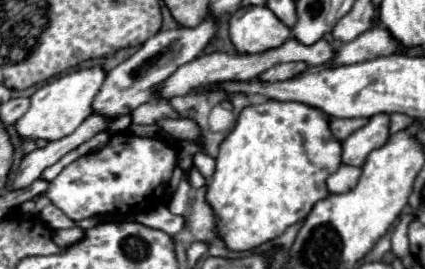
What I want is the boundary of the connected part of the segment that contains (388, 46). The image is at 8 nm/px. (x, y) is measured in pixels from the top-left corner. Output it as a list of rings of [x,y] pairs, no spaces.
[[[378,25],[372,31],[356,37],[354,41],[340,45],[330,65],[352,65],[352,63],[370,61],[384,55],[400,55],[400,53],[406,53],[406,49],[390,35],[386,27]]]

